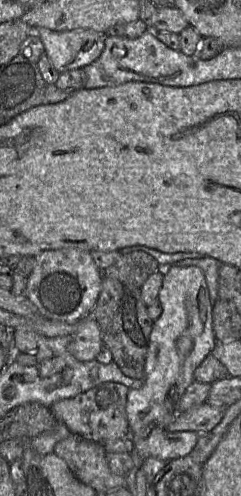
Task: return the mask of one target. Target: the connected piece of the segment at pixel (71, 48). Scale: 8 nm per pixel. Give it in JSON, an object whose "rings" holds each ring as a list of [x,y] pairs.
{"rings":[[[38,27],[33,32],[41,39],[45,54],[60,74],[93,63],[105,47],[105,33],[90,29],[58,32]]]}

